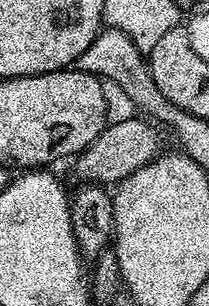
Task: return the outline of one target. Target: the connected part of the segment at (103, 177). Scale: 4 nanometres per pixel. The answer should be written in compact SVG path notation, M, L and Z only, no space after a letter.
M137 118L109 122L104 131L94 137L90 146L75 156L76 175L80 181L97 185L119 185L126 177L130 177L130 173L142 169L161 154L160 135L155 131L157 128L147 118Z

